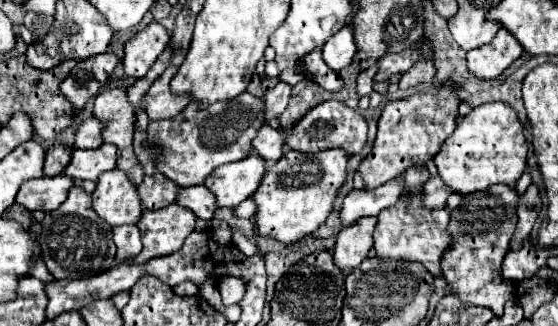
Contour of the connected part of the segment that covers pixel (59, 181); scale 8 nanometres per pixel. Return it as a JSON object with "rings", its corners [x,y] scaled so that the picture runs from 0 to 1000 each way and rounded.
{"rings":[[[120,534],[56,552],[38,571],[30,595],[30,626],[45,632],[52,650],[91,650],[120,613],[127,577],[131,546],[124,546]]]}

